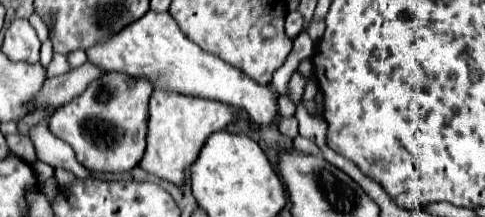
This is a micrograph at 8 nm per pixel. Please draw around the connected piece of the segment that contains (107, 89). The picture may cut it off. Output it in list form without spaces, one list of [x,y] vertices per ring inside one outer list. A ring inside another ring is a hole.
[[[106,73],[94,81],[80,97],[60,105],[50,121],[50,131],[72,145],[78,161],[96,173],[124,173],[138,165],[146,147],[148,99],[152,85],[124,73]]]

